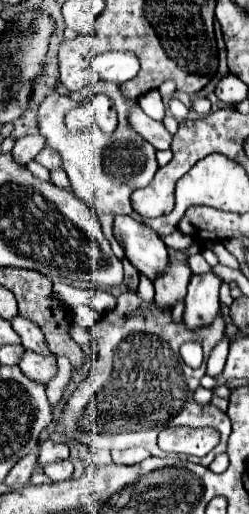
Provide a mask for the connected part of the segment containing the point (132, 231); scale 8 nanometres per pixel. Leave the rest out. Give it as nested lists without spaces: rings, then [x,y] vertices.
[[[119,215],[115,219],[113,231],[117,241],[125,249],[125,257],[141,275],[149,275],[149,279],[155,281],[157,275],[167,271],[169,265],[167,247],[153,229],[135,221],[133,217]]]

